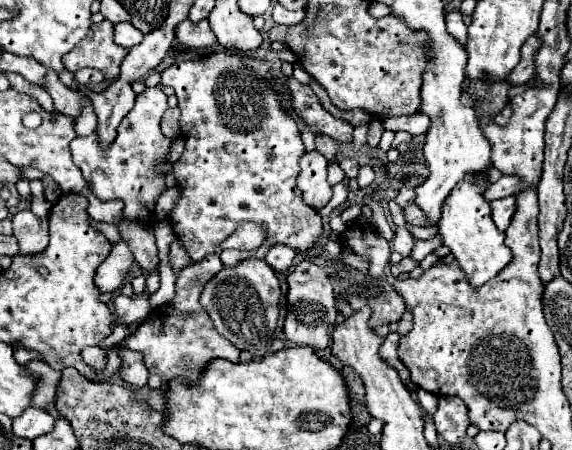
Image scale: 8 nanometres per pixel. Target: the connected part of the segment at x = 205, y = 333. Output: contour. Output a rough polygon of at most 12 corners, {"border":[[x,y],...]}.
{"border":[[218,254],[182,268],[164,314],[118,348],[164,384],[198,382],[210,360],[238,362],[200,306]]}

